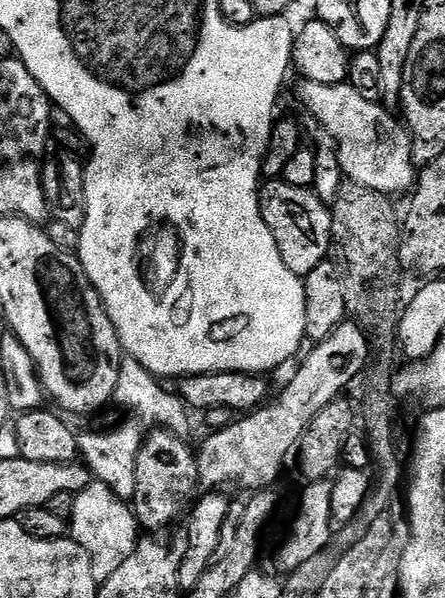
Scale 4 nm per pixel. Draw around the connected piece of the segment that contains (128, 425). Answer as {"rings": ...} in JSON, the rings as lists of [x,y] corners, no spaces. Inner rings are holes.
{"rings":[[[125,356],[121,363],[114,401],[116,405],[128,407],[130,417],[118,427],[108,431],[81,432],[78,450],[93,478],[102,481],[111,492],[125,501],[133,500],[135,495],[136,455],[145,441],[145,436],[153,428],[167,427],[178,436],[187,436],[189,425],[182,419],[174,419],[174,408],[179,408],[180,399],[175,392],[166,391],[154,374],[147,371],[134,357]]]}

